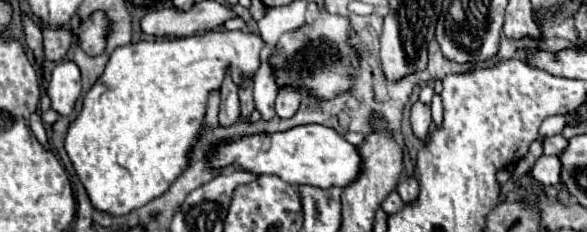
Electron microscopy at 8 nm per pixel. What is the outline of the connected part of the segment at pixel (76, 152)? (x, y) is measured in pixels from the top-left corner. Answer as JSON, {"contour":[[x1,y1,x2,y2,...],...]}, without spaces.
{"contour":[[221,30,185,38,159,38,159,42,141,40,137,44,117,48,109,58,103,76,87,92,83,110,79,118,71,122,65,136,65,150,91,198,91,204,97,210,121,216,165,194,175,178,189,168,189,156,203,128,209,92,219,90,227,74,237,86,241,86,243,80,253,78,261,66,261,48,263,40,259,34,243,30]]}

